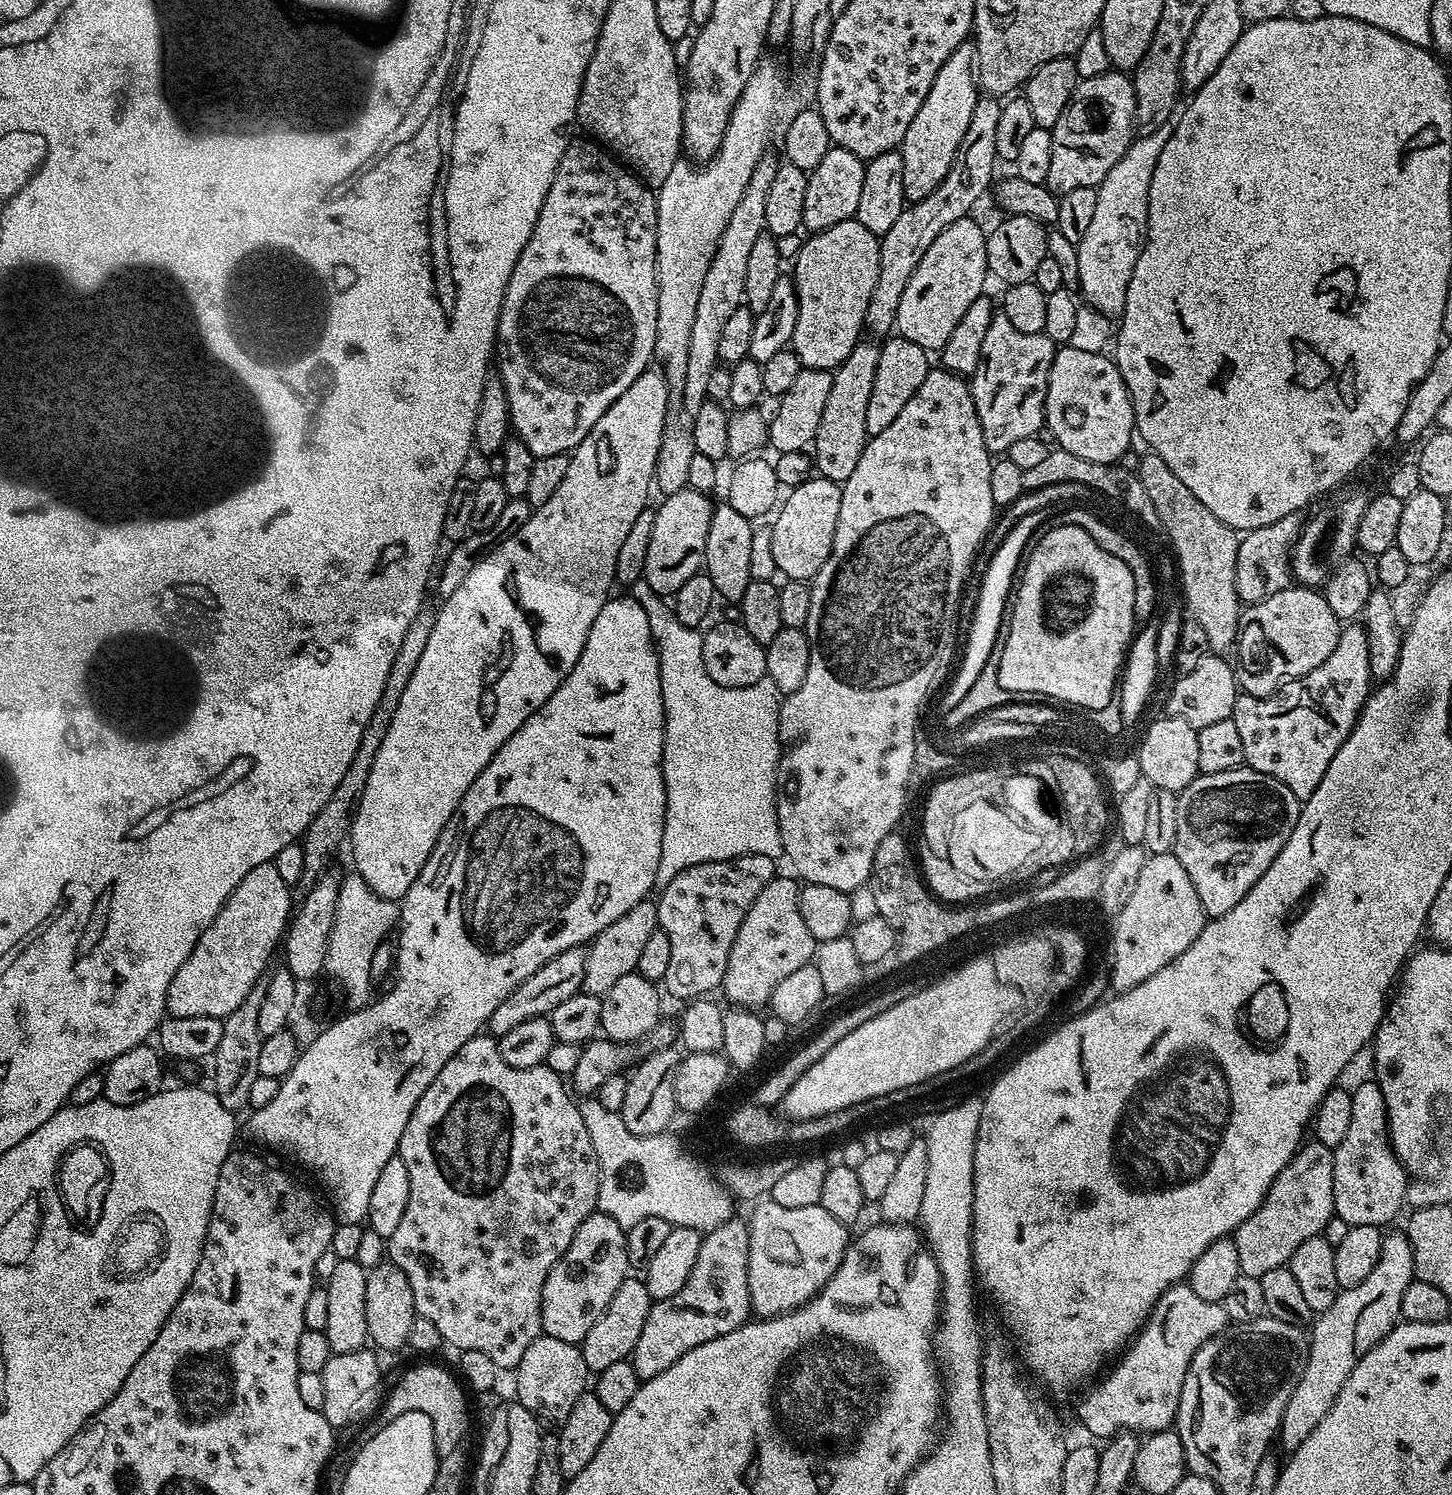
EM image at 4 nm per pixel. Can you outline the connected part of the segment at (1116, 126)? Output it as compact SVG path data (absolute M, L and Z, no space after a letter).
M1109 70L1094 78L1077 83L1062 118L1050 130L1054 154L1050 154L1050 174L1047 186L1057 197L1070 194L1070 190L1096 188L1110 174L1114 162L1126 154L1137 135L1136 95L1131 75L1120 70Z

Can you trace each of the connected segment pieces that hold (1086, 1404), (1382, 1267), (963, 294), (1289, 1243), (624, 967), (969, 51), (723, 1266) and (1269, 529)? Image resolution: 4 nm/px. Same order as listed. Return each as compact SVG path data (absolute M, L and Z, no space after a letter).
M1187 1282L1168 1288L1160 1295L1147 1322L1119 1359L1081 1398L1076 1412L1085 1430L1092 1436L1111 1438L1122 1432L1147 1434L1171 1429L1178 1414L1178 1398L1182 1398L1182 1382L1186 1382L1186 1370L1194 1354L1211 1336L1223 1332L1229 1324L1223 1303L1198 1298Z
M1389 1231L1382 1242L1378 1262L1374 1270L1370 1270L1366 1282L1341 1290L1334 1298L1334 1306L1315 1317L1308 1338L1304 1373L1298 1386L1294 1386L1294 1394L1290 1394L1290 1402L1286 1402L1280 1423L1278 1444L1285 1448L1285 1453L1296 1452L1298 1446L1310 1438L1314 1426L1330 1414L1330 1406L1334 1406L1334 1398L1338 1398L1342 1386L1346 1386L1346 1378L1350 1378L1354 1366L1358 1366L1364 1355L1396 1327L1402 1294L1406 1294L1406 1286L1412 1284L1415 1275L1414 1250L1407 1235L1403 1231Z
M967 215L958 222L950 222L950 226L934 238L930 250L922 254L918 270L910 274L902 302L898 302L895 331L925 350L944 348L946 338L950 338L954 326L958 326L962 314L966 314L974 298L985 291L984 279L990 276L986 262L988 237L985 229L980 229L979 222L972 219L971 215Z
M1314 1138L1301 1143L1300 1149L1292 1155L1289 1164L1280 1171L1278 1178L1270 1186L1266 1198L1246 1222L1239 1224L1231 1237L1234 1246L1238 1246L1238 1266L1241 1276L1261 1276L1270 1270L1278 1270L1287 1265L1289 1258L1306 1242L1306 1238L1321 1235L1334 1215L1334 1151Z
M649 898L638 902L638 906L630 906L622 918L617 918L606 926L587 945L586 951L586 974L584 975L583 991L589 992L591 996L603 998L618 982L618 978L626 978L626 974L636 971L638 966L638 957L642 955L645 943L650 939L650 934L658 931L658 910L656 909L656 900Z
M965 42L950 54L950 58L946 58L946 62L942 62L942 70L938 70L938 78L934 78L930 94L926 94L922 106L918 106L918 114L914 114L914 122L910 122L910 130L906 130L906 138L900 143L898 151L902 158L905 201L926 198L939 186L942 178L946 178L954 162L954 154L958 154L958 146L962 146L966 126L970 126L970 114L974 114L977 99L974 48Z
M733 1218L722 1222L713 1232L703 1233L698 1250L698 1262L686 1278L686 1286L674 1294L674 1298L657 1300L650 1314L646 1314L646 1326L631 1354L632 1365L641 1382L662 1374L662 1370L674 1366L682 1354L702 1346L702 1342L714 1342L730 1330L738 1330L749 1323L753 1315L748 1281L750 1258L750 1234L743 1219Z
M1300 512L1286 514L1286 518L1270 522L1270 526L1262 526L1240 536L1236 555L1236 589L1245 605L1262 602L1262 598L1270 598L1270 594L1278 594L1278 590L1289 587L1292 548L1300 537L1304 521L1305 517Z

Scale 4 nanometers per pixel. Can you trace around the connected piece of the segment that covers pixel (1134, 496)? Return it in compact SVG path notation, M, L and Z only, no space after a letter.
M1057 447L1046 454L1046 459L1040 465L1022 474L1022 486L1029 492L1042 486L1055 486L1058 482L1082 482L1082 486L1086 486L1093 493L1101 492L1102 495L1117 500L1120 503L1117 505L1123 506L1127 511L1144 516L1148 524L1156 524L1158 519L1158 510L1154 510L1154 502L1150 502L1142 482L1134 472L1120 467L1119 463L1086 462L1086 458L1078 458L1078 454L1070 454L1066 449Z

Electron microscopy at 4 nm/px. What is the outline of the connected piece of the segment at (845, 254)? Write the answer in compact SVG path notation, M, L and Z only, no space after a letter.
M853 218L846 222L838 222L821 232L811 233L807 238L809 240L796 252L796 276L794 275L794 283L796 285L796 301L798 302L798 322L794 322L794 334L792 335L790 348L791 351L795 352L796 357L800 359L803 367L835 370L842 362L846 362L850 350L854 350L854 346L860 343L862 333L865 331L864 319L866 318L866 306L870 306L870 294L874 294L874 282L878 282L880 237L875 236L870 230L866 230L866 226L862 226L862 222L858 222Z

